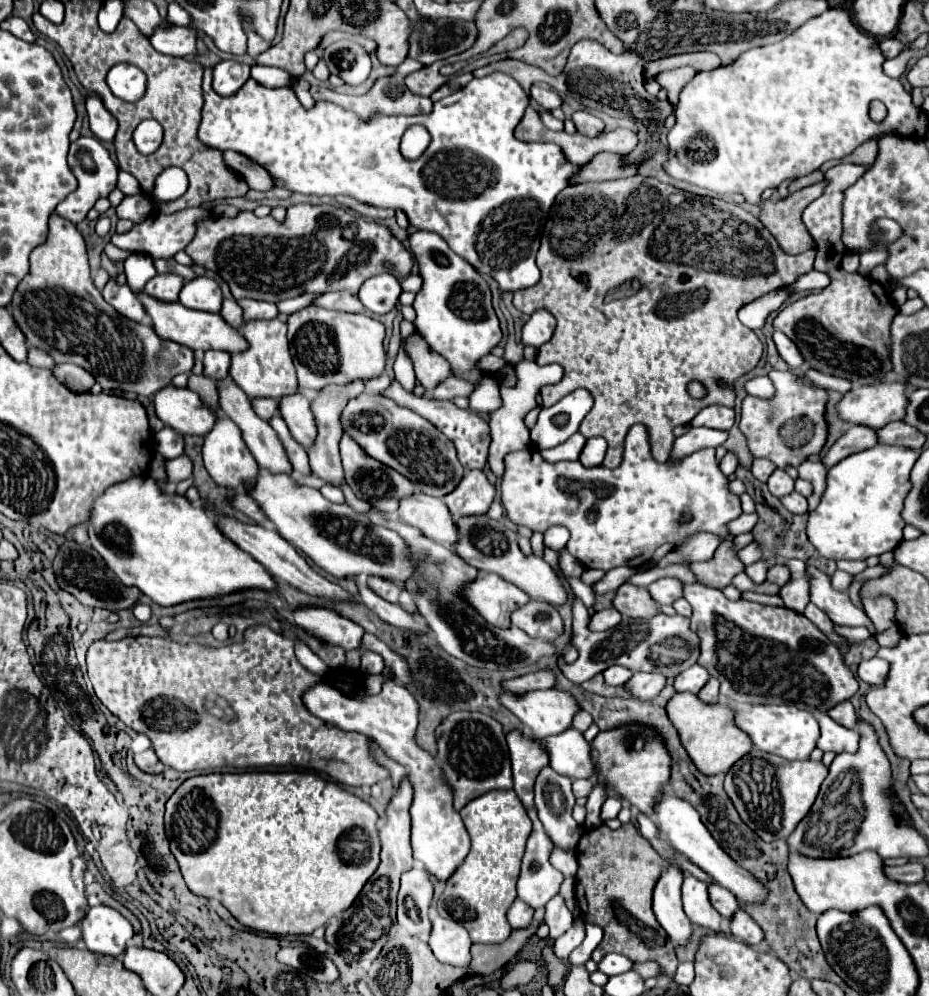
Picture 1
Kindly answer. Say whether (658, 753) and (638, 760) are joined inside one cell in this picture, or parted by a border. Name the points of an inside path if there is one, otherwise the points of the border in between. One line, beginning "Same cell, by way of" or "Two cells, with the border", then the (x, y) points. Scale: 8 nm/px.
Same cell, by way of (648, 759)

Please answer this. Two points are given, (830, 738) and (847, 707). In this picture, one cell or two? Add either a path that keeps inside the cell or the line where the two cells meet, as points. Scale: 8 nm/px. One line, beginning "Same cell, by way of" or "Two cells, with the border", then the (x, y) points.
Two cells, with the border (827, 712), (829, 714), (829, 717), (831, 717), (831, 719), (834, 719), (834, 722), (839, 723), (839, 725), (847, 727), (847, 729), (858, 728)

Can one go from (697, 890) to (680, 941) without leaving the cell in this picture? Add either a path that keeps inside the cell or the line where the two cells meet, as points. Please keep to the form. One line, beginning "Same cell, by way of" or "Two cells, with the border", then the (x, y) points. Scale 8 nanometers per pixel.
Two cells, with the border (685, 873), (684, 881), (682, 884), (682, 906), (685, 915), (687, 915), (687, 917), (690, 919), (690, 922), (694, 925)

